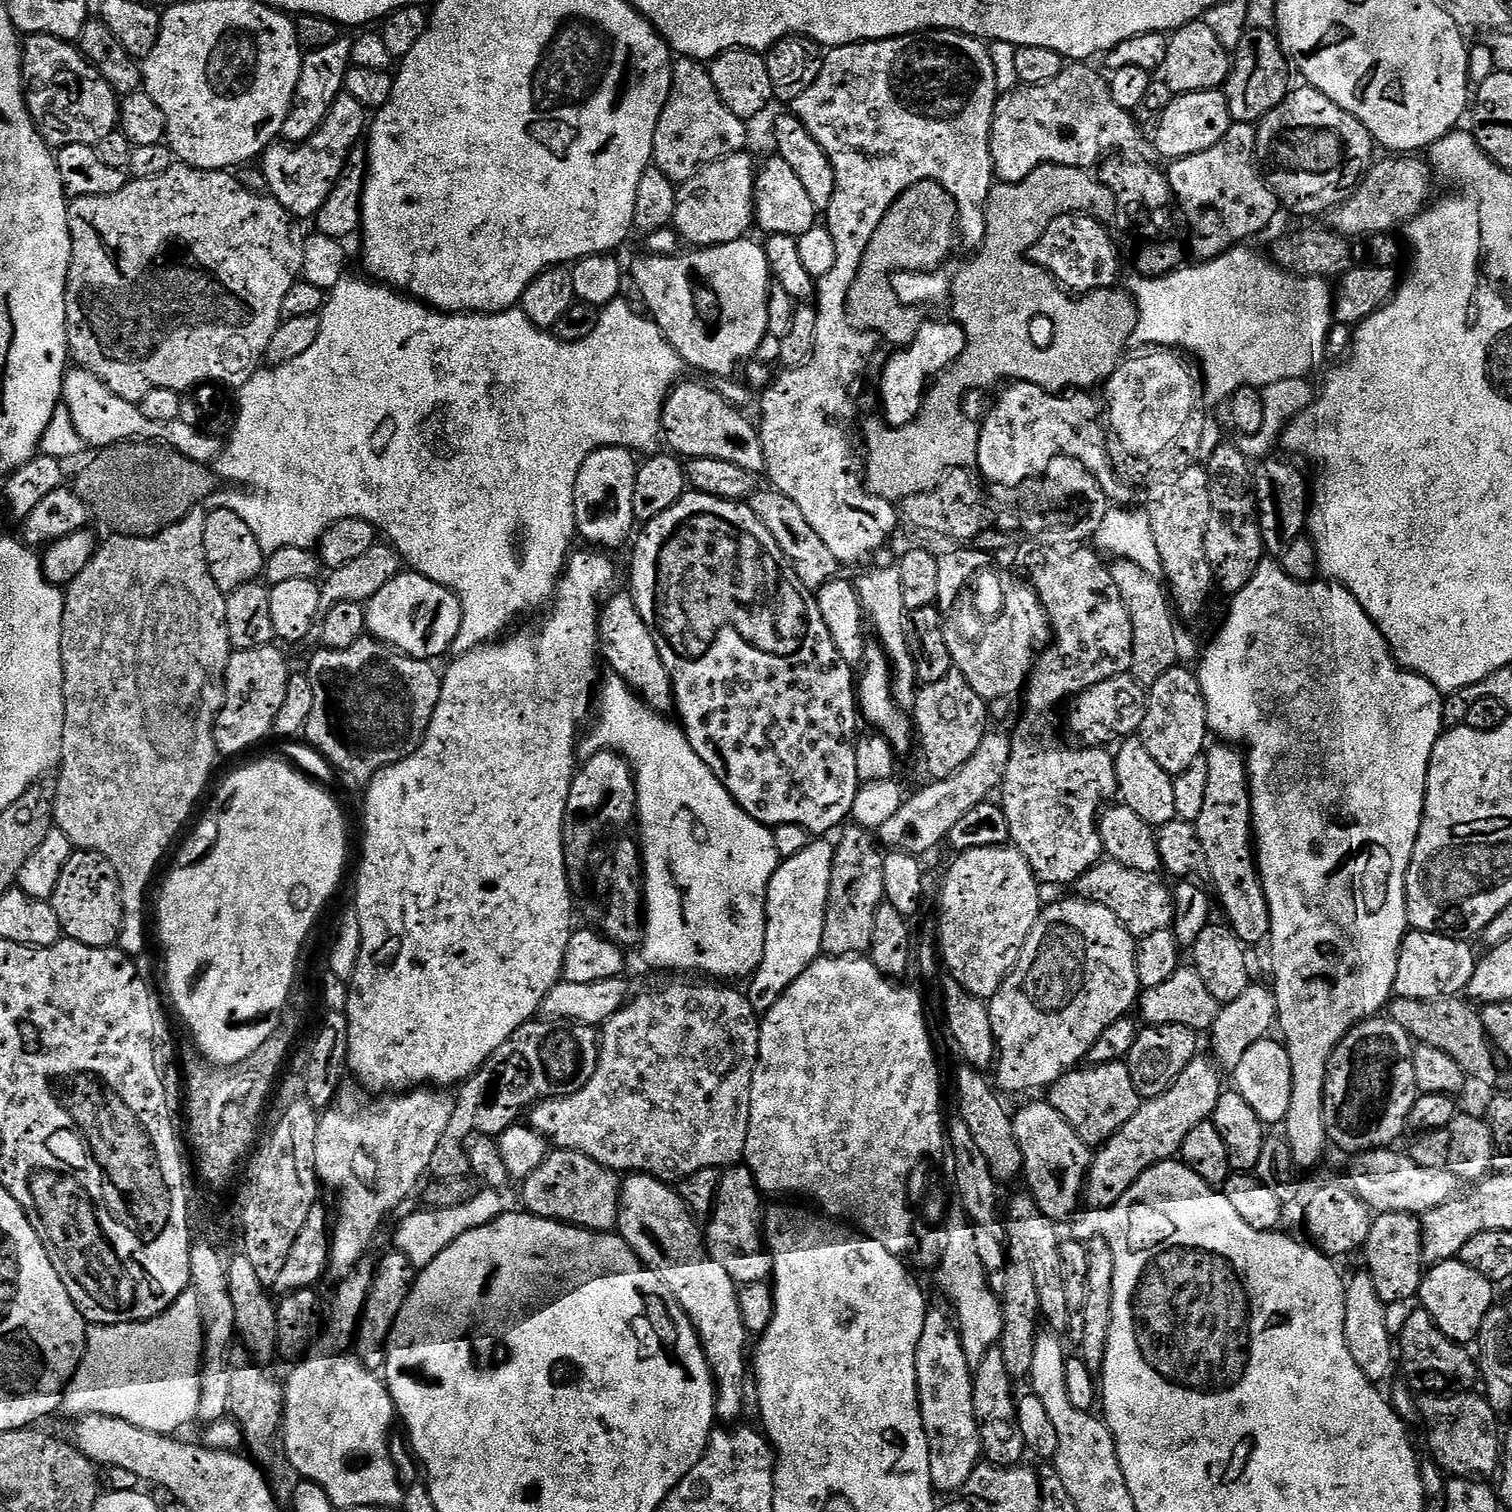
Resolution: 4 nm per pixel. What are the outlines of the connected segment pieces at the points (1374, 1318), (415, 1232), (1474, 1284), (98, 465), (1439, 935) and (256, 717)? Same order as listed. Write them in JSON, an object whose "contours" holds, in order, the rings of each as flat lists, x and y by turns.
{"contours":[[[1371,1275,1356,1276,1347,1281,1344,1289,1344,1301,1346,1302,1346,1342,1350,1346,1350,1354,1354,1354,1354,1362,1366,1374,1366,1378,1373,1384,1383,1385,1383,1380,1388,1380,1396,1372,1398,1356,1394,1351,1394,1336,1388,1333,1389,1309,1384,1299,1378,1294,1376,1283]],[[482,1190,470,1202,453,1208,429,1208,422,1212,412,1212,400,1224,396,1232,395,1247,403,1252,417,1266,429,1264,438,1254,444,1250,462,1234,474,1230,483,1224,489,1224,491,1220,497,1220,513,1207,512,1200,504,1193,504,1190]],[[1459,1258,1443,1260,1441,1264,1431,1265,1420,1282,1418,1300,1432,1315,1434,1322,1451,1340,1465,1346,1471,1345,1480,1333,1483,1319,1494,1305,1492,1299,1493,1281,1488,1280,1478,1270,1466,1266]],[[143,440,125,441,99,449,92,461,80,472,76,484,77,495,83,497,97,518,112,527,119,535,156,536,186,517,208,499,222,485,220,474,208,464,198,463,172,447]],[[1409,931,1398,954,1395,995,1436,1000,1440,996,1463,993,1474,974,1478,959,1477,953,1472,953,1471,946,1464,940,1467,939,1442,932]],[[276,646,233,651,224,675,224,705,216,716,217,753,236,756,273,735,275,719,286,700,289,675,288,660]]]}

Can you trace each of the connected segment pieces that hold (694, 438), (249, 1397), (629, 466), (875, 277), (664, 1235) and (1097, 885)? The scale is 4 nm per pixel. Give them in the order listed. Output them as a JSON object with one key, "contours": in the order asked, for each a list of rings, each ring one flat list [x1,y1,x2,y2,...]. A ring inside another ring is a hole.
{"contours":[[[684,380,673,387,665,401,662,426,669,434,671,449,688,460,712,457,749,469,766,454,755,423,744,418,720,393,698,382]],[[240,1364,231,1369,229,1409,231,1419,240,1426,243,1443,251,1459,266,1473,273,1487,273,1495,279,1501,287,1501,294,1495,298,1483,296,1471,284,1453,284,1385,278,1379,263,1372,256,1364]],[[609,446,595,448,579,464,576,472,576,522,579,535,596,543,593,545,605,549,620,548,628,539,633,539,632,527,638,524,634,514,636,456,633,449]],[[919,180,892,203,882,222,878,222,874,238,870,238,866,246,862,266,848,295,852,324,858,329,877,332,896,348,912,344,918,329,924,323,924,317,919,307,901,300,893,283,893,276,898,272,939,269,943,265,940,263,951,254,952,247,956,244,957,205,952,202,932,204,932,187,933,181]],[[632,1174,623,1181,622,1235,692,1319,716,1382,717,1421,736,1422,744,1412,744,1391,750,1388,750,1333,742,1322,738,1285,726,1274,726,1266,712,1256,705,1233,696,1225,697,1217,683,1195,668,1184,651,1174]],[[1111,858,1101,859,1089,872,1080,875,1078,887,1085,897,1107,904,1115,910,1120,921,1128,925,1137,937,1149,936,1154,930,1169,927,1176,918,1176,897,1171,887,1167,888,1156,877,1155,871,1143,872]]]}

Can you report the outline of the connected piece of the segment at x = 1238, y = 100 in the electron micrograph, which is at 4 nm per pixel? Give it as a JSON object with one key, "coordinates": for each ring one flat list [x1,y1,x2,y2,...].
{"coordinates":[[1271,27,1267,28,1252,28,1251,30,1244,33,1243,38,1240,40,1239,48,1235,49,1234,52,1234,67,1232,70,1231,77,1226,85,1226,91,1228,94,1228,100,1232,103,1232,114,1237,121,1240,122,1256,122,1256,119,1267,117,1269,112,1272,112,1276,107,1283,102,1290,91,1290,83,1288,84,1288,64,1290,68,1290,56,1286,51,1285,45,1282,43,1281,37,1277,35,1275,31,1272,33,1273,29]]}

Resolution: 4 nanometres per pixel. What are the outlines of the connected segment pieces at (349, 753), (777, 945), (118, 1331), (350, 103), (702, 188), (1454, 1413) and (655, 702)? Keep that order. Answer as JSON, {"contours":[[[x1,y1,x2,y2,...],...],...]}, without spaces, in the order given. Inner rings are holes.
{"contours":[[[375,638,354,642,354,646,346,646,346,650,320,650,310,669,315,703,306,737,338,771,361,782,371,780,383,768,405,760,422,746,436,704,440,701,441,677,432,667,431,663,413,660]],[[813,839,798,854,783,857,770,878,766,946,762,962,750,977,752,985,746,988,747,995,757,1006,771,1006,778,1002,794,978,798,978,798,974,802,974,802,970,825,951,824,931,836,851,824,840,827,839]],[[195,1291,183,1292,172,1305,169,1306,161,1316,155,1316,152,1320,142,1320,139,1322,104,1322,101,1328,93,1327,88,1333,88,1342,84,1359,80,1362,80,1367,76,1370,76,1375,72,1377,67,1388,64,1390,62,1404,65,1409,69,1408,73,1412,73,1417,79,1418,86,1415,113,1416,119,1420,130,1422,147,1432,157,1432,163,1436,179,1433,179,1428,187,1426,191,1420,195,1421,199,1414,200,1377,202,1371,202,1353,205,1351,205,1341,202,1339,202,1319,201,1319,201,1299]],[[341,94,334,102,330,114,322,122,322,126,309,140,301,140,297,144,292,142,283,142,284,144,280,144,281,142,273,142,265,148,262,163,264,163,264,176,268,179,267,191,275,196,276,200,284,208,287,208,293,217,315,217,316,213,322,210,326,198,330,198,334,186,338,183,340,176,344,172,344,167,348,165,349,156,352,155,354,149,359,145,356,143,359,142,360,135,363,132,365,135,369,124,369,109,365,108,364,104,358,98]],[[747,151,735,152,732,156,723,156,714,161,709,168,704,168,689,180,679,185,676,194,677,228,692,246,731,245,741,239,744,232,754,224,756,215,756,183,758,164,748,157]],[[1472,1390,1424,1394,1420,1399,1420,1412,1428,1427,1428,1444,1432,1447,1435,1463,1445,1473,1456,1478,1484,1478,1500,1464,1500,1424,1498,1415,1483,1395]],[[612,594,607,597,606,605,600,615,600,635,603,643,607,647,608,644,612,647,613,654,620,659,621,666,625,668,623,671,630,677,631,685,651,707,657,710,671,709,674,704,674,676,671,671,668,673,668,668,664,665,664,656,660,653,661,645,649,621,640,612,635,599,628,594,616,595],[648,624,650,629,648,629]]]}

